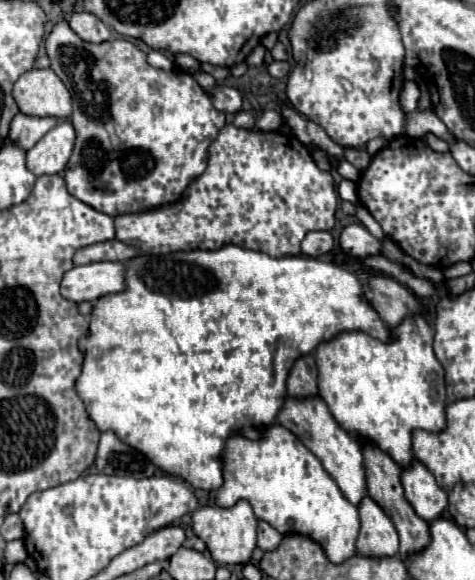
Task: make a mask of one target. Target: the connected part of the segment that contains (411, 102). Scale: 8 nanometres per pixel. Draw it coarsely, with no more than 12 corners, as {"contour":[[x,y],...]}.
{"contour":[[407,81],[401,91],[401,107],[413,113],[419,101],[419,87]]}

